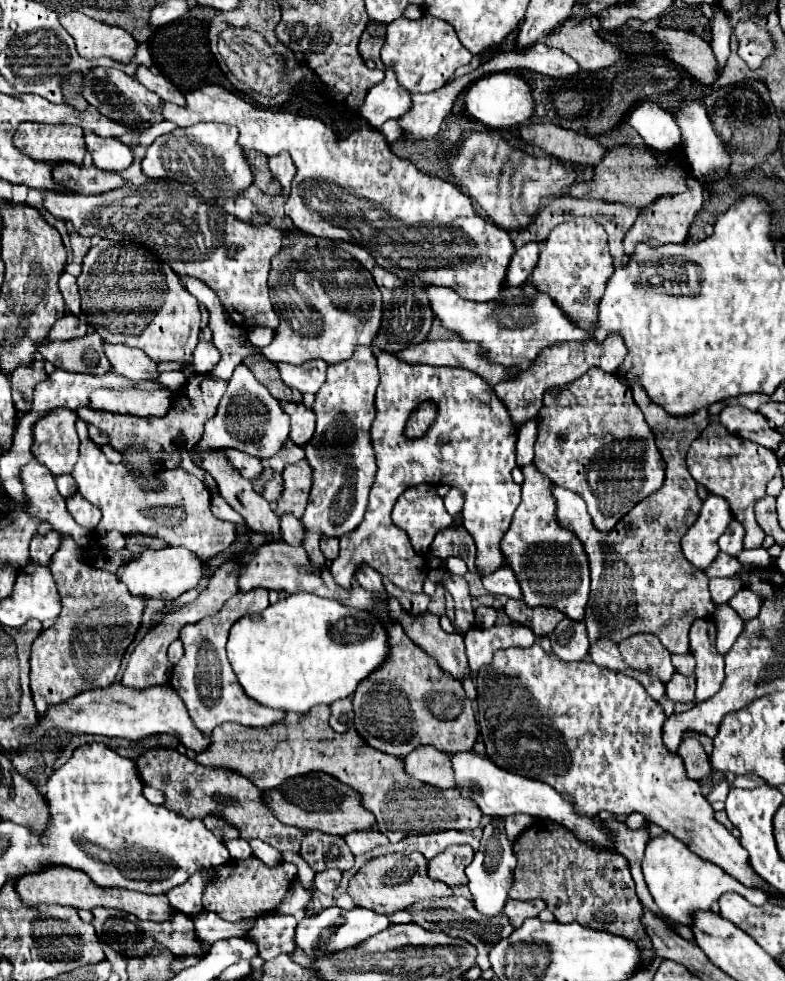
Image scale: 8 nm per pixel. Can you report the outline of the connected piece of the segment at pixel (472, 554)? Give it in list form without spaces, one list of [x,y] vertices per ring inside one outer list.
[[[463,525],[441,529],[437,533],[435,541],[431,543],[429,553],[431,553],[431,557],[439,557],[439,561],[443,561],[443,563],[449,557],[461,557],[467,563],[469,571],[473,575],[481,577],[481,571],[477,567],[477,547],[475,547],[475,541],[473,541],[471,533],[465,531]]]

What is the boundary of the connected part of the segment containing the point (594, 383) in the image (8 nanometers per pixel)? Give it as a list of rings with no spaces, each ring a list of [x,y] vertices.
[[[589,369],[587,373],[583,373],[583,377],[559,389],[547,389],[543,407],[537,415],[539,433],[535,441],[533,465],[543,475],[547,475],[553,483],[581,495],[587,503],[595,527],[601,531],[613,529],[615,521],[619,521],[641,499],[655,493],[663,485],[663,477],[665,477],[665,461],[661,457],[661,451],[657,449],[655,435],[651,431],[647,437],[635,439],[635,437],[625,437],[625,433],[615,435],[607,427],[607,419],[627,421],[627,419],[641,417],[639,407],[631,399],[633,399],[631,389],[625,383],[621,383],[621,379],[615,373],[603,373],[603,369]]]

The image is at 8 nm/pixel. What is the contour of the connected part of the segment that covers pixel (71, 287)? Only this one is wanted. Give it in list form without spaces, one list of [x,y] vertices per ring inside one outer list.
[[[65,271],[59,279],[59,289],[65,297],[67,311],[73,313],[73,315],[79,315],[81,313],[81,303],[79,303],[79,291],[77,291],[77,277],[73,277]]]

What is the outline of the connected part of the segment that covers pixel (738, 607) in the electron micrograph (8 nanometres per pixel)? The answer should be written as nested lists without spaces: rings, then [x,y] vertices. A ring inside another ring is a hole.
[[[741,589],[735,597],[729,599],[729,605],[739,613],[743,621],[749,621],[751,617],[757,617],[763,605],[763,597],[759,597],[757,593],[751,593],[751,589]]]

